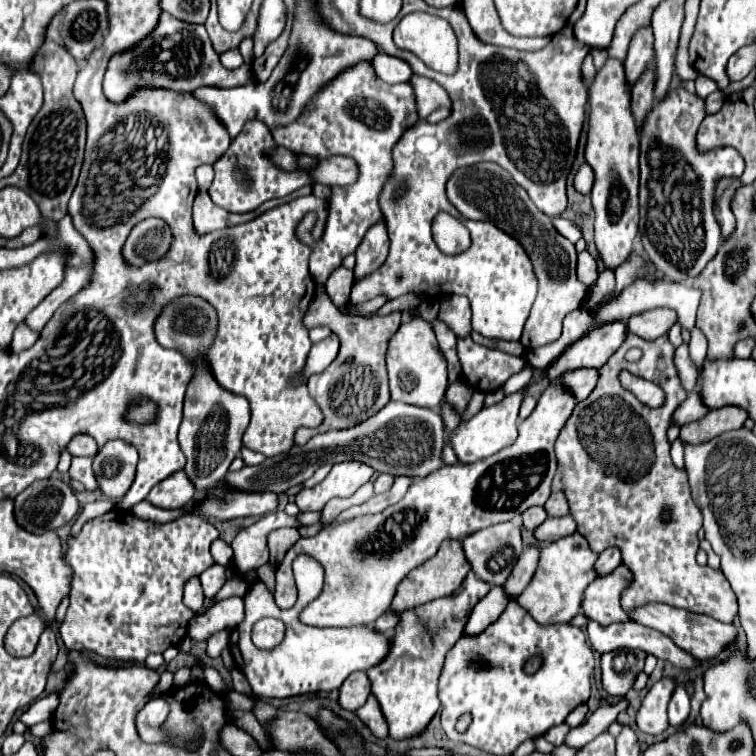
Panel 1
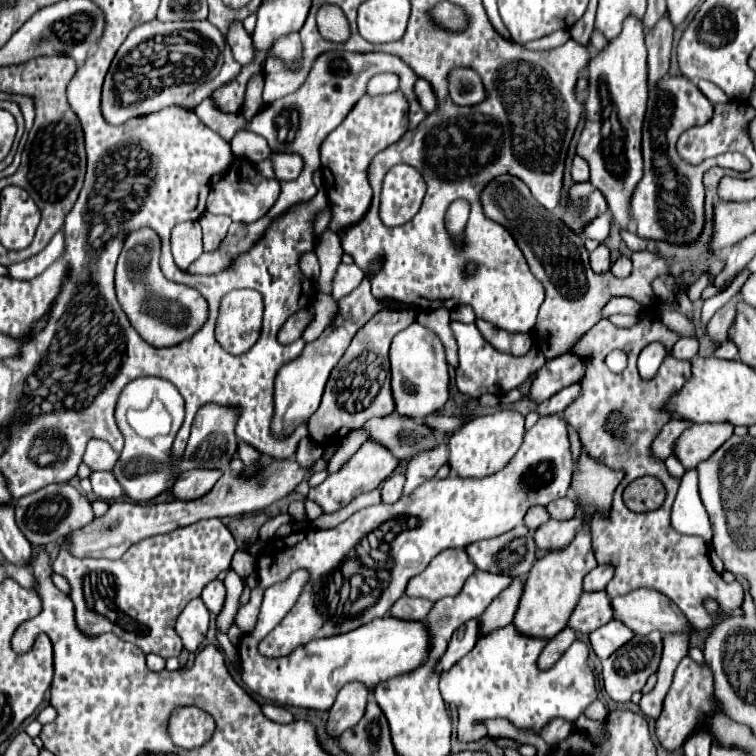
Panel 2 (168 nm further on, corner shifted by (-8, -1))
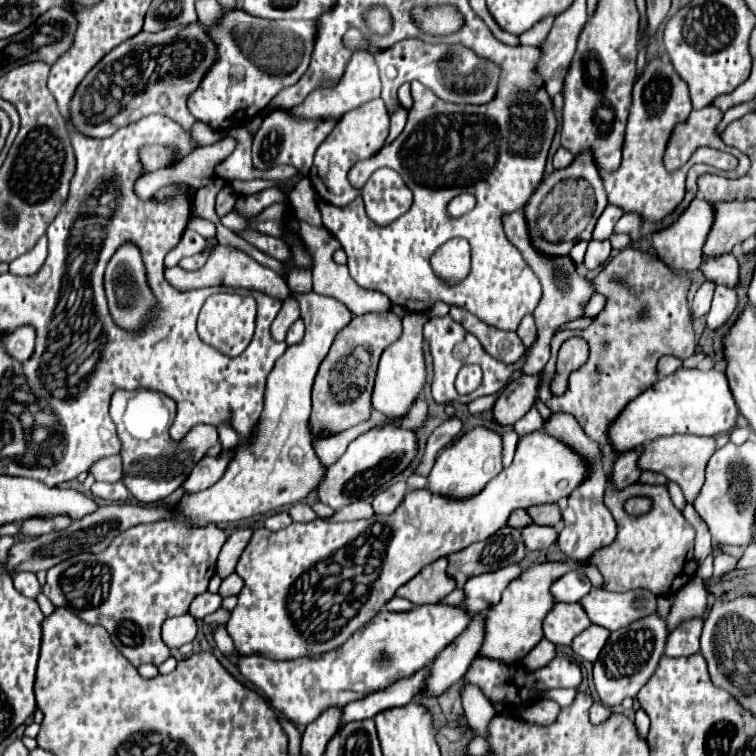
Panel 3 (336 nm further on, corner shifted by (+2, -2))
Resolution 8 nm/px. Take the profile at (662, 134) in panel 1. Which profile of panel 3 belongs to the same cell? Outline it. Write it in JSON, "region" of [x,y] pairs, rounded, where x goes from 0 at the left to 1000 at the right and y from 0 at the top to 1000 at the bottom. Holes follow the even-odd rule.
{"region":[[[873,75],[862,78],[852,97],[844,102],[836,123],[836,142],[831,155],[831,179],[825,189],[825,210],[817,226],[796,229],[796,239],[804,255],[804,269],[817,271],[825,282],[844,282],[852,292],[870,295],[884,287],[905,263],[907,247],[907,226],[918,218],[931,213],[955,226],[968,226],[976,221],[976,213],[955,200],[947,197],[929,197],[923,200],[905,221],[892,229],[884,229],[876,218],[876,205],[884,189],[884,181],[897,160],[905,160],[915,147],[913,126],[907,110],[897,102],[889,83],[876,83]]]}

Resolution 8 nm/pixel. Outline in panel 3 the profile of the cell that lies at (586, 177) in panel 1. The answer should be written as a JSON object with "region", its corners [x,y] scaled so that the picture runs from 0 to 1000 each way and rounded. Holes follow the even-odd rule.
{"region":[[[741,194],[741,197],[735,200],[735,205],[733,205],[733,224],[743,224],[743,221],[751,221],[757,213],[759,213],[757,202],[754,202],[754,200],[749,200],[746,194]]]}

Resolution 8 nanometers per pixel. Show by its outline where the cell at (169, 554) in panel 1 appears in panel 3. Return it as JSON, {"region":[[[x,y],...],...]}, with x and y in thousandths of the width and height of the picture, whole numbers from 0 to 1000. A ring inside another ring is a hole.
{"region":[[[243,681],[225,684],[217,689],[206,689],[198,694],[180,694],[164,705],[159,705],[148,721],[132,734],[98,734],[63,753],[63,769],[58,774],[61,790],[71,798],[71,803],[85,803],[95,808],[103,819],[132,827],[146,837],[153,858],[177,880],[201,877],[212,880],[225,869],[225,858],[212,843],[212,829],[222,816],[249,811],[249,800],[254,792],[275,779],[278,763],[286,758],[286,739],[299,718],[299,705],[280,692],[259,694],[254,687]]]}

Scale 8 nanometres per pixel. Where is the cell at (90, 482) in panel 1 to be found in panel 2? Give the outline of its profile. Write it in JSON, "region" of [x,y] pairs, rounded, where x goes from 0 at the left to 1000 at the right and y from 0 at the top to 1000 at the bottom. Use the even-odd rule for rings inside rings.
{"region":[[[122,624],[119,635],[122,635],[124,653],[135,661],[151,661],[151,659],[164,656],[161,643],[156,640],[156,635],[151,632],[148,624]]]}

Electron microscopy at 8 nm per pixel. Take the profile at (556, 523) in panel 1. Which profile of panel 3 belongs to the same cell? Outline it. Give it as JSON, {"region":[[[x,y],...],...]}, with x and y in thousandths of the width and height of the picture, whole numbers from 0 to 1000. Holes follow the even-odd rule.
{"region":[[[698,694],[690,700],[690,710],[693,710],[693,721],[698,729],[709,729],[709,726],[722,726],[728,724],[735,710],[738,710],[738,700],[735,697],[725,697],[725,694]]]}

